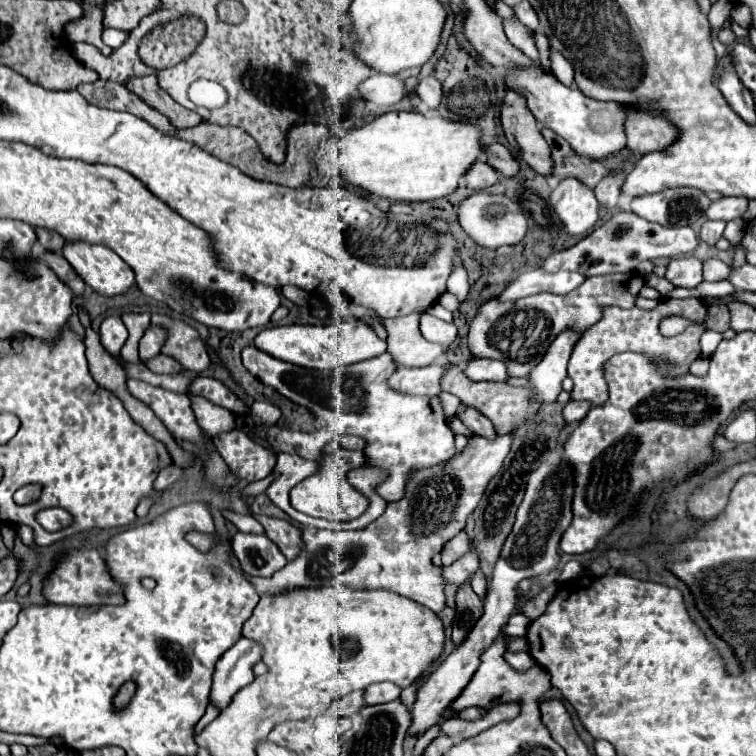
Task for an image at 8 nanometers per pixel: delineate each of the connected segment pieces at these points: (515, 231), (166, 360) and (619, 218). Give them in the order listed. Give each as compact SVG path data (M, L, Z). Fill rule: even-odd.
M478 191L464 199L456 207L456 217L460 227L470 235L470 239L486 249L496 249L500 245L516 245L524 239L528 229L526 217L514 199L508 199L504 195L488 195L484 191Z
M156 355L154 359L148 361L148 367L150 367L154 373L164 373L164 375L174 375L174 373L184 371L184 367L182 367L176 359L172 359L172 357L168 357L168 355Z
M632 211L616 213L610 221L606 221L602 227L594 229L588 237L578 241L576 245L552 253L544 263L542 271L556 273L556 271L578 271L584 277L594 275L608 275L608 273L628 273L636 271L636 265L640 261L654 261L658 257L678 257L694 251L698 247L700 239L692 231L692 227L660 227L656 223L650 223L646 219L640 219L638 215L632 215Z

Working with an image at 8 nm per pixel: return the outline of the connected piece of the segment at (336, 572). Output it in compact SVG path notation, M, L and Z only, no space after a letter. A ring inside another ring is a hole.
M514 433L496 435L494 439L486 439L486 437L482 437L482 435L472 435L472 437L468 437L468 445L466 445L466 449L464 449L462 453L456 453L452 459L442 461L442 463L438 463L438 465L434 465L434 467L414 471L414 473L408 477L408 481L406 481L404 497L402 497L400 501L388 503L388 505L386 505L384 515L380 515L380 519L376 519L374 523L370 523L366 529L360 529L360 531L330 531L330 529L314 529L314 527L304 527L304 529L302 529L302 551L298 553L298 557L296 557L294 561L290 561L284 569L280 569L280 571L278 571L276 575L272 575L270 579L250 577L250 575L246 575L246 577L248 577L248 579L252 579L252 583L256 585L256 591L258 591L260 595L262 595L262 593L274 593L274 591L284 591L284 587L324 587L324 585L328 585L328 581L330 581L330 583L348 583L350 587L370 587L370 589L382 589L382 587L384 587L384 589L388 589L388 591L396 591L398 595L408 597L408 599L412 599L412 601L416 601L416 603L420 603L420 605L428 607L428 609L430 609L430 611L434 611L434 613L442 611L442 609L444 609L444 605L446 605L446 603L444 603L444 601L446 601L446 597L444 597L444 581L442 581L442 575L440 575L440 571L442 571L442 569L432 565L432 557L440 551L440 547L442 547L448 539L452 539L452 535L456 535L458 531L462 531L462 529L464 529L468 515L476 509L476 505L478 505L478 501L482 499L482 495L484 495L484 491L486 491L486 487L488 487L490 479L492 479L492 477L500 471L502 461L504 461L504 457L506 457L506 455L508 455L508 451L510 451L512 437L514 437Z

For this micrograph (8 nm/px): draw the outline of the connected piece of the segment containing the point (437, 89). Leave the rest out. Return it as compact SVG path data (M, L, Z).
M430 75L430 77L426 77L426 79L422 79L422 81L418 83L416 93L418 93L418 97L420 97L430 109L434 109L434 107L438 105L438 101L440 101L442 85L440 85L438 79L434 79L434 77Z

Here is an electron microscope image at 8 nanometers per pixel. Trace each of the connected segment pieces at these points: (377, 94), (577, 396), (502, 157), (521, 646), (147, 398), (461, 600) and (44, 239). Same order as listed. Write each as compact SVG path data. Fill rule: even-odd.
M372 75L358 85L358 91L364 101L388 107L398 103L406 95L406 87L394 75Z
M662 299L656 309L642 311L638 307L632 309L620 309L620 307L604 307L602 319L592 325L588 331L582 333L578 343L574 345L570 363L568 363L568 375L574 381L572 399L574 401L588 401L592 407L600 407L606 397L606 383L600 377L602 365L608 361L608 357L624 351L632 353L644 353L652 355L656 361L658 371L668 379L678 379L680 375L686 375L692 361L700 357L700 335L706 331L706 319L708 319L708 307L700 299ZM666 317L684 317L690 321L690 325L674 337L664 337L660 333L660 323Z
M492 143L490 147L484 147L484 151L486 151L486 155L488 155L486 163L492 165L500 175L504 175L504 177L512 177L512 175L516 175L516 171L518 171L518 163L514 161L512 153L510 153L504 145L500 145L500 143Z
M502 633L502 639L506 639L508 651L528 651L528 643L524 637L510 637L510 635Z
M128 381L128 391L144 401L154 413L156 417L160 417L164 421L164 425L168 427L168 431L178 437L178 439L188 439L188 441L196 441L202 443L204 433L198 427L196 419L192 417L192 407L190 407L190 399L188 395L178 395L172 391L166 391L162 387L154 387L142 381Z
M470 581L462 583L456 593L456 617L452 625L452 641L454 645L462 643L468 631L474 627L476 619L482 615L482 601L470 587Z
M36 229L36 235L38 235L38 243L40 243L46 251L62 253L64 239L60 239L60 235L56 235L54 231L44 231L44 229Z

